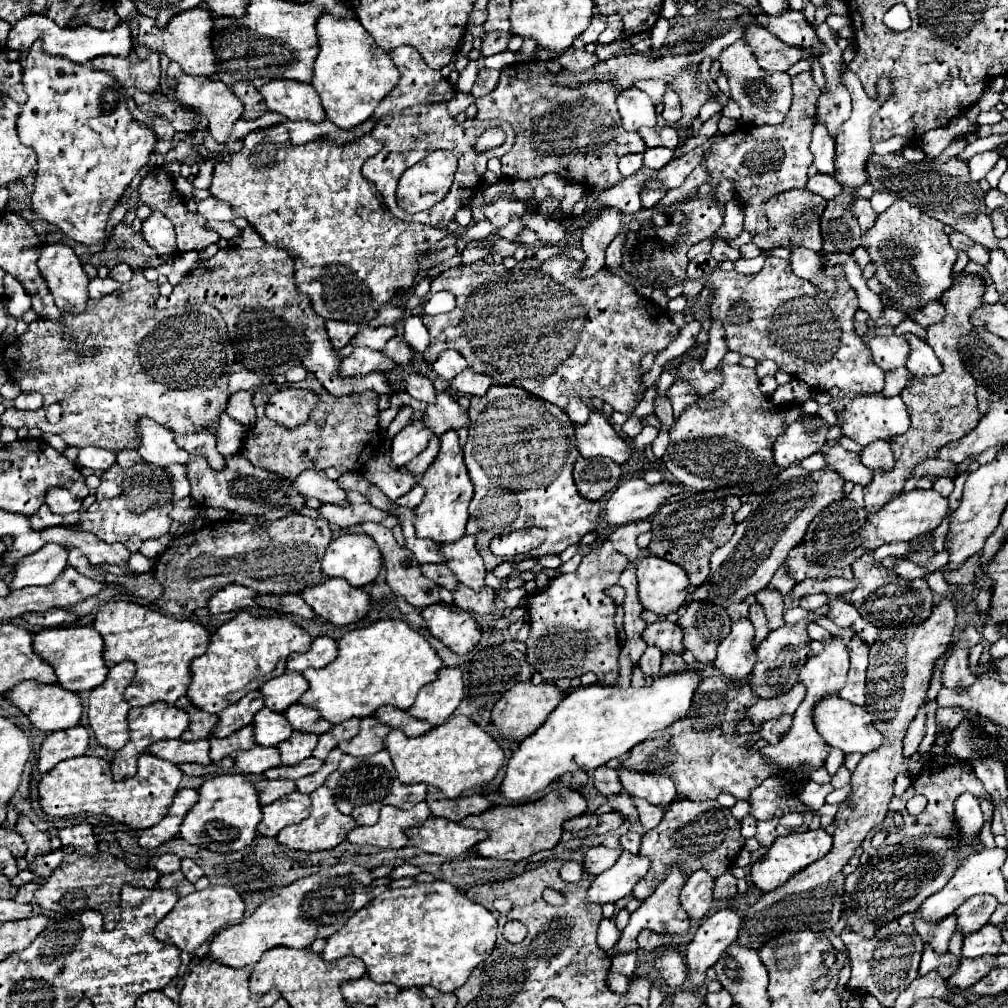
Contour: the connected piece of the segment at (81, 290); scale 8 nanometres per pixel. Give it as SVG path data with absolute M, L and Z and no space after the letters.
M46 244L40 250L38 268L56 300L56 306L68 314L80 314L88 302L88 276L66 244Z

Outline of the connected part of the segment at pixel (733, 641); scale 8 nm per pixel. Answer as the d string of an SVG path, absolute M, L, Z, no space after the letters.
M740 618L732 622L730 634L718 644L718 654L714 666L726 676L728 680L744 680L756 662L754 650L754 626L748 618Z

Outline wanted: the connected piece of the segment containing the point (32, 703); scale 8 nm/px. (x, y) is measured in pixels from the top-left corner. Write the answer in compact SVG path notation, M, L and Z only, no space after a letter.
M28 680L28 682L20 682L18 686L14 686L8 696L22 710L22 714L26 714L30 718L30 722L42 732L72 728L80 722L80 716L82 716L80 696L76 692L62 688L60 684L40 684L40 682Z

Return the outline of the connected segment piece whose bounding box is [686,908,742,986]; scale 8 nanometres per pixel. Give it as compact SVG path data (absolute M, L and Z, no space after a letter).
M722 908L706 918L686 948L688 974L696 986L704 984L706 968L712 966L724 948L738 938L742 916L732 908Z

